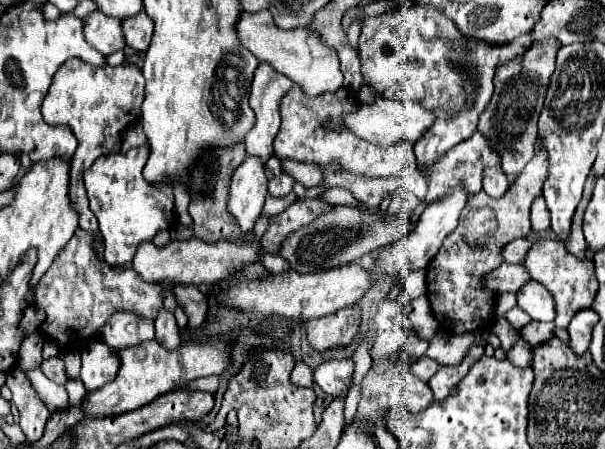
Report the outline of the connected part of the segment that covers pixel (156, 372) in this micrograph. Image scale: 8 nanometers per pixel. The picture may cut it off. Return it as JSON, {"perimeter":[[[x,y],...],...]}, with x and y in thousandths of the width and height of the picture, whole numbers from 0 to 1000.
{"perimeter":[[[258,757],[208,775],[202,788],[202,815],[192,837],[192,846],[179,860],[159,864],[145,873],[136,895],[132,913],[139,918],[139,931],[162,931],[162,927],[195,927],[215,913],[228,913],[241,900],[248,900],[264,878],[274,878],[288,869],[291,860],[304,860],[321,842],[364,833],[374,820],[374,784],[364,762],[304,762],[294,780],[274,784]]]}

